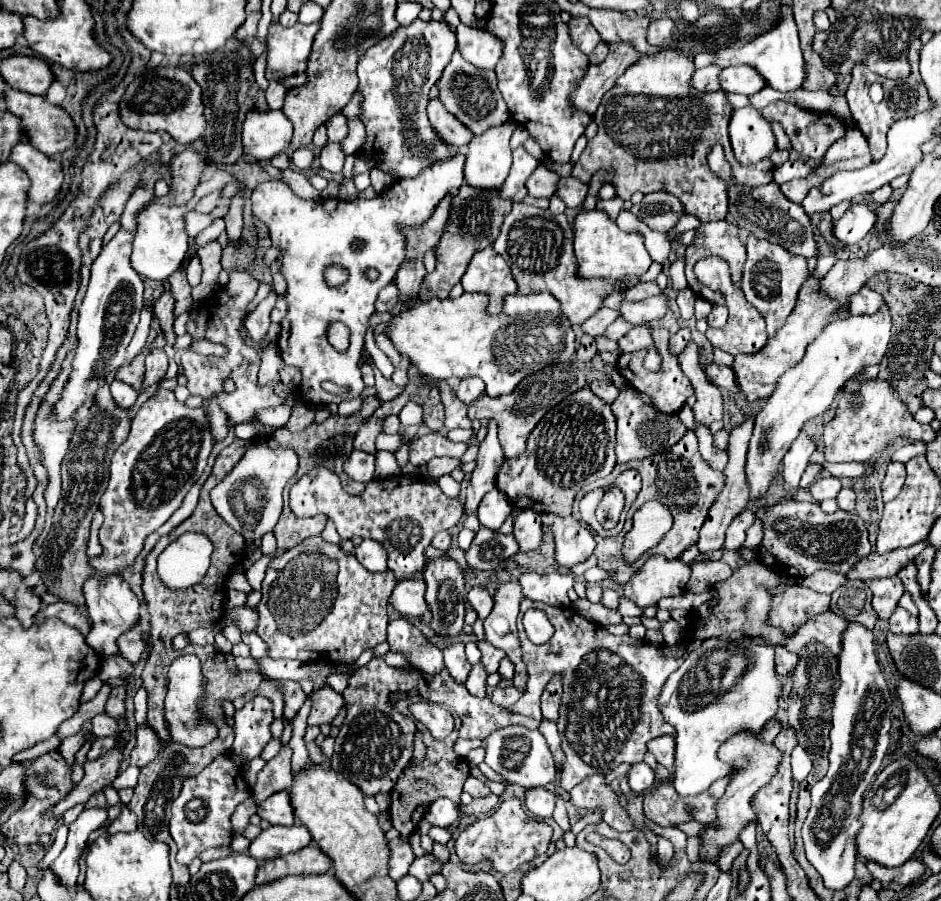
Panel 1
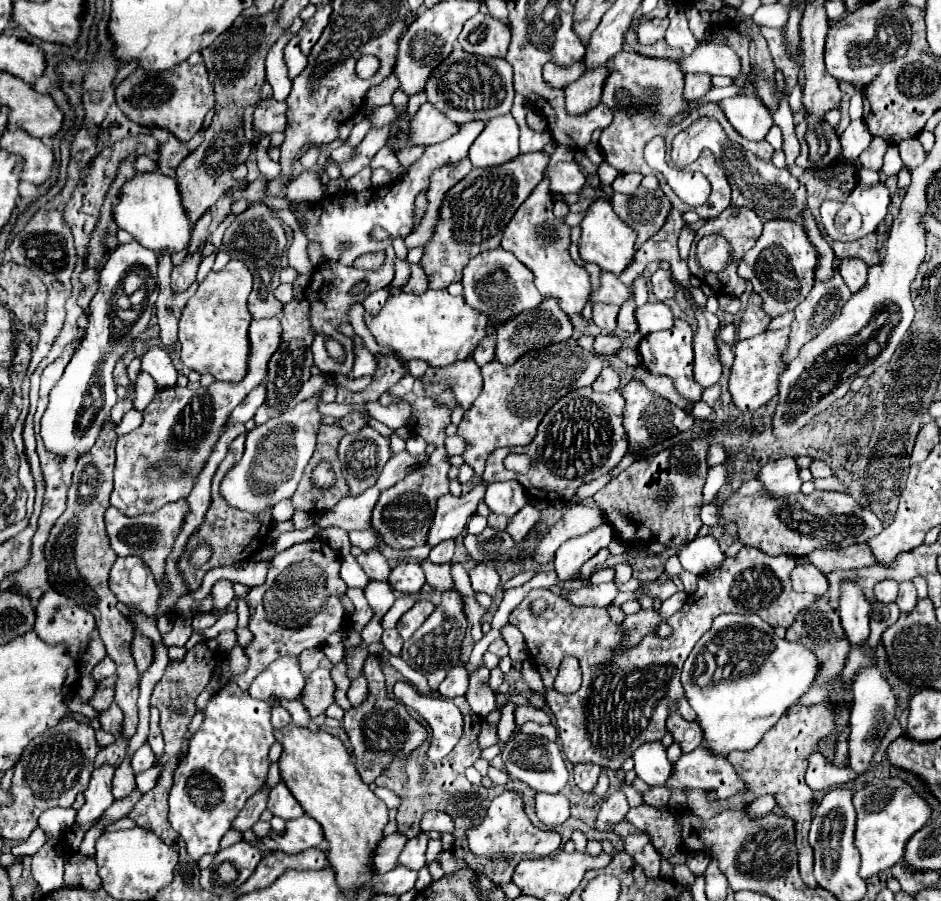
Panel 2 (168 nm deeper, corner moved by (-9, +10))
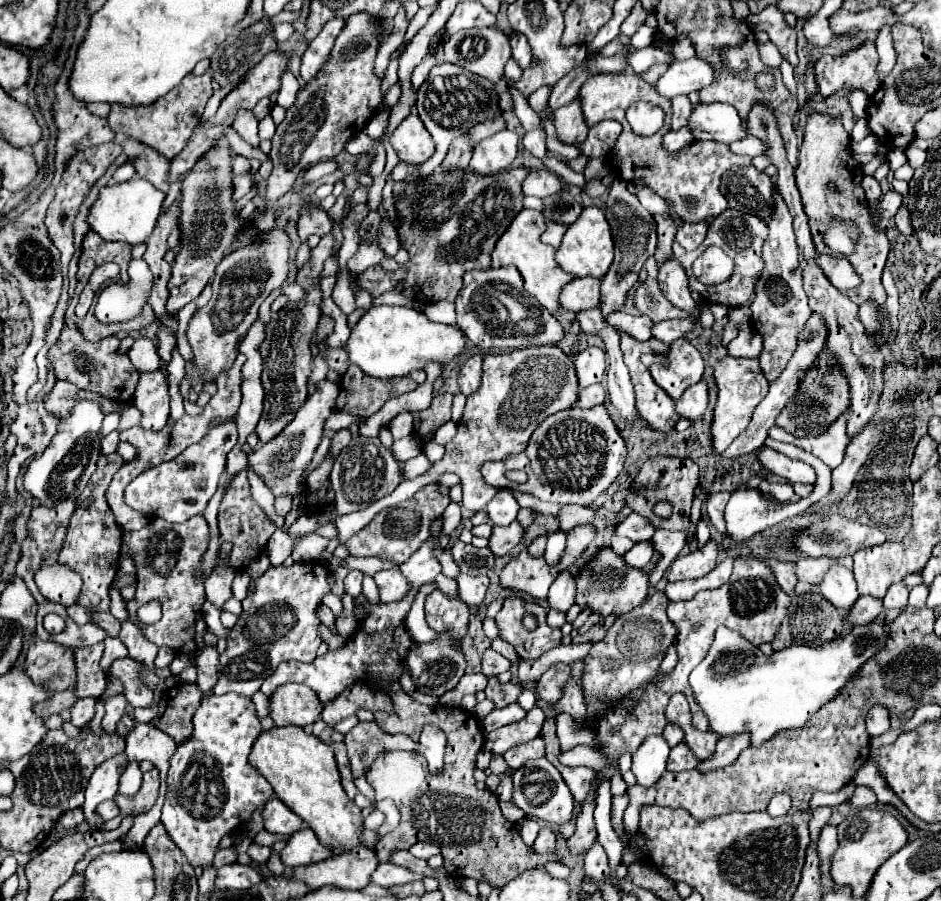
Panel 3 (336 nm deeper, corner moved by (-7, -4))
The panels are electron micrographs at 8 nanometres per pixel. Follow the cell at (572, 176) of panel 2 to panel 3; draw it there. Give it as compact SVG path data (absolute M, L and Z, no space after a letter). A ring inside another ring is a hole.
M534 170L528 174L528 178L522 184L524 194L526 196L538 196L538 198L548 198L554 196L558 192L562 192L564 184L560 182L560 178L550 172L550 170Z

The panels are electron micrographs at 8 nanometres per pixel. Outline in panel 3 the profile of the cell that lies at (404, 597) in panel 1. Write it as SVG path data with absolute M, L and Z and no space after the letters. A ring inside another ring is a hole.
M394 566L392 570L382 570L374 576L382 602L400 602L410 592L410 582L406 582L404 574Z

